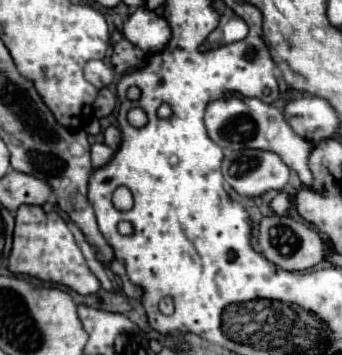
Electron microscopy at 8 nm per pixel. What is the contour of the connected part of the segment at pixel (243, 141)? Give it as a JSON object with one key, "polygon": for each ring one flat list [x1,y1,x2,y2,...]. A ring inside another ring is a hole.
{"polygon":[[219,98,207,104,205,126,207,126,207,134,217,146,229,148,229,150,243,150,243,148,271,150,279,154,283,162,299,174,301,184,309,186,313,182,313,176,307,168,307,156,311,152,311,144,291,130,291,126,287,124,283,114,275,106,265,104,261,100,251,100,251,98,241,98,241,100]]}

